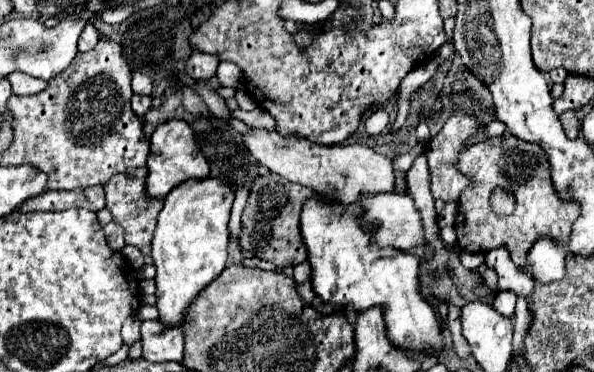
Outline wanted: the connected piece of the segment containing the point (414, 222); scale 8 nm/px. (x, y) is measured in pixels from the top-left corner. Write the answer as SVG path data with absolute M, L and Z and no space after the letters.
M377 194L377 198L361 198L359 204L365 208L363 224L373 230L373 242L379 246L391 244L399 250L409 250L413 246L425 244L421 214L415 208L409 194Z

